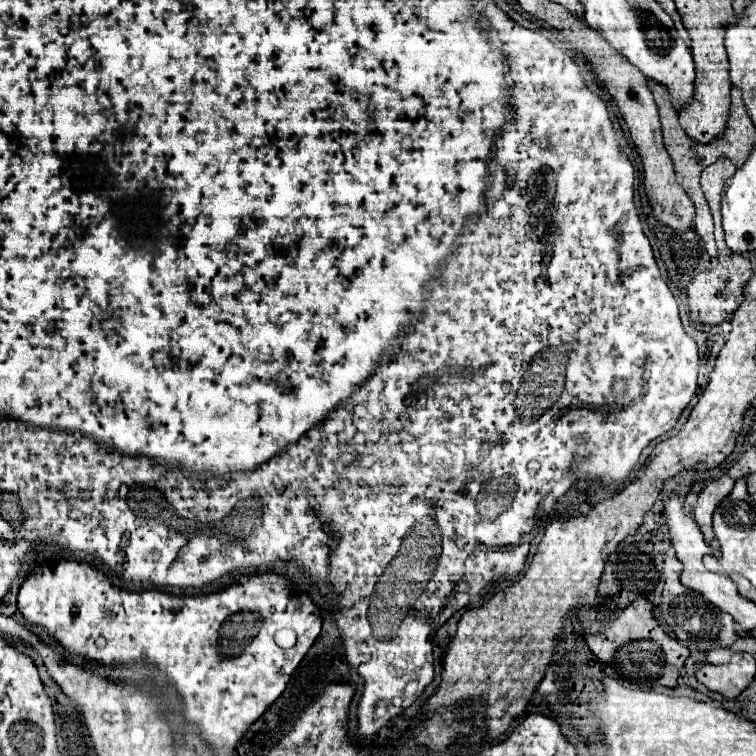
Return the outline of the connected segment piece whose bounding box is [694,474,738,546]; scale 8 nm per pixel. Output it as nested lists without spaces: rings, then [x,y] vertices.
[[[724,474],[718,480],[710,482],[698,496],[698,502],[696,502],[696,508],[694,508],[694,518],[696,518],[696,522],[698,522],[698,526],[704,534],[706,544],[710,544],[710,546],[716,540],[714,532],[712,532],[712,514],[718,508],[718,504],[722,502],[722,498],[726,498],[732,492],[736,480],[738,480],[738,476]]]

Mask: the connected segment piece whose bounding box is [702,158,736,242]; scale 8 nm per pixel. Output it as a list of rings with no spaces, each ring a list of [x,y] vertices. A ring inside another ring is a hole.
[[[722,158],[718,160],[716,164],[712,164],[710,168],[706,168],[706,172],[702,172],[702,188],[704,188],[704,194],[706,194],[706,200],[710,204],[710,212],[714,216],[714,234],[718,238],[718,242],[724,242],[724,230],[722,230],[722,216],[720,216],[720,202],[722,202],[722,188],[724,188],[724,182],[728,178],[734,176],[734,170],[736,166]]]

